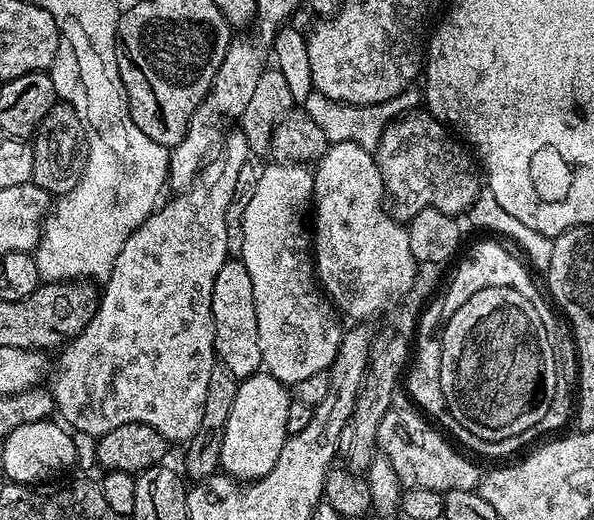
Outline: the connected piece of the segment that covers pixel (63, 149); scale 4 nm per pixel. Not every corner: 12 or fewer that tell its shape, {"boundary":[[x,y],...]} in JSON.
{"boundary":[[55,102],[34,130],[32,182],[69,193],[86,168],[76,109]]}

